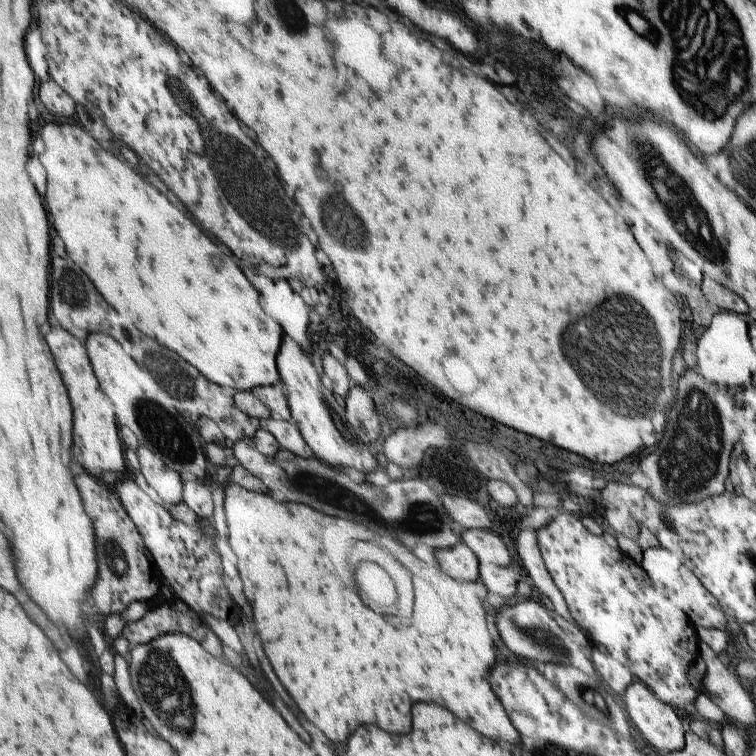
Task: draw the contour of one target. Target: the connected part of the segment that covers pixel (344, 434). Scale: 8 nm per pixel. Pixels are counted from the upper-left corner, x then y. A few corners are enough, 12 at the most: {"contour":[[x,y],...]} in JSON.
{"contour":[[285,335],[277,371],[316,458],[364,473],[385,461]]}

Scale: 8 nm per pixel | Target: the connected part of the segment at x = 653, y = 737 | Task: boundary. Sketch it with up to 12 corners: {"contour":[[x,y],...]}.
{"contour":[[645,683],[623,694],[626,710],[658,751],[685,748],[682,720]]}

